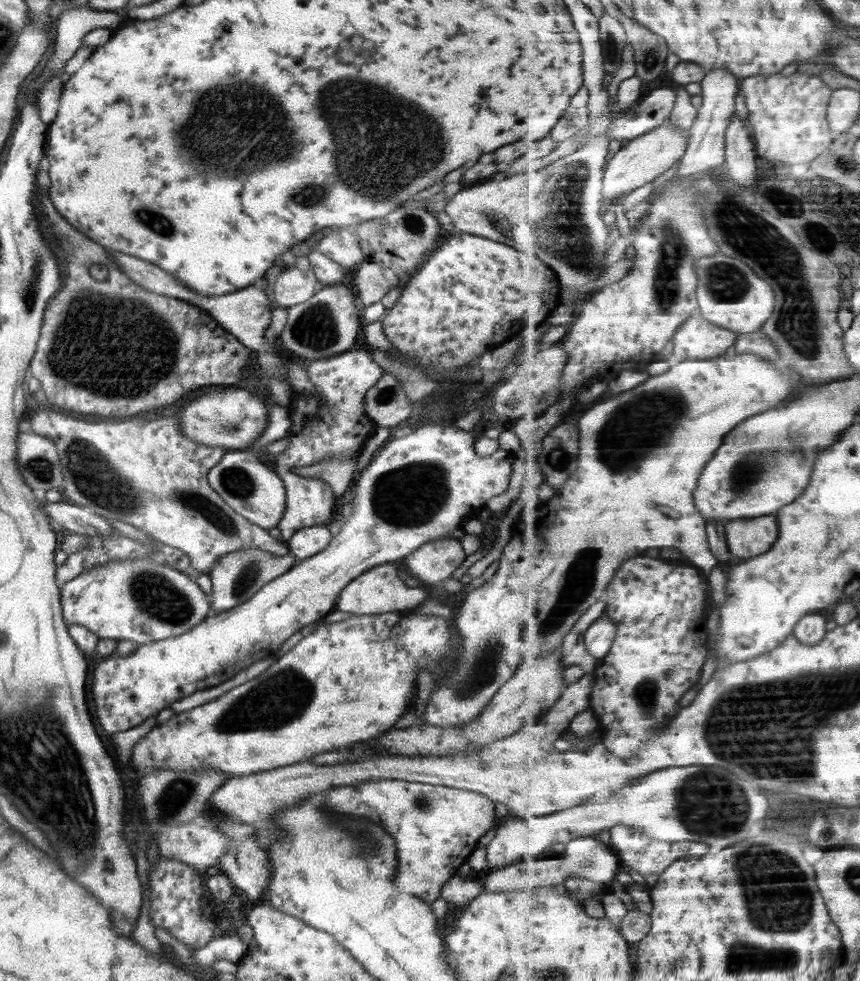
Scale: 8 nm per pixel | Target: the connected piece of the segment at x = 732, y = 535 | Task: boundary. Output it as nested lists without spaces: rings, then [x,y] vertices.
[[[778,513],[754,519],[727,522],[729,546],[733,554],[755,558],[773,549],[780,539]]]

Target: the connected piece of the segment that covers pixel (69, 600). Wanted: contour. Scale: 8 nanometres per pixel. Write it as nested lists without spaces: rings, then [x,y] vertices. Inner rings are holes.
[[[162,560],[110,562],[84,570],[60,589],[62,615],[67,626],[84,626],[101,638],[150,644],[184,634],[207,618],[210,602],[198,584]]]

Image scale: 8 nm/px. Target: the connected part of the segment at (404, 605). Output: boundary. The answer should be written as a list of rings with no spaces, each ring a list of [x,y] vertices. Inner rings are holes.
[[[388,562],[376,565],[354,578],[338,593],[337,612],[340,610],[342,616],[382,614],[393,611],[406,611],[418,607],[424,600],[430,598],[430,594],[422,588],[407,586],[406,582],[400,578],[401,569],[404,571],[399,562]]]

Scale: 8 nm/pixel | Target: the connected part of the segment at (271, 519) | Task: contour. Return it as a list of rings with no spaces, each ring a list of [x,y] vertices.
[[[228,450],[218,464],[208,471],[210,488],[222,498],[236,514],[269,530],[277,527],[286,510],[284,482],[272,468],[258,461],[250,451]]]

